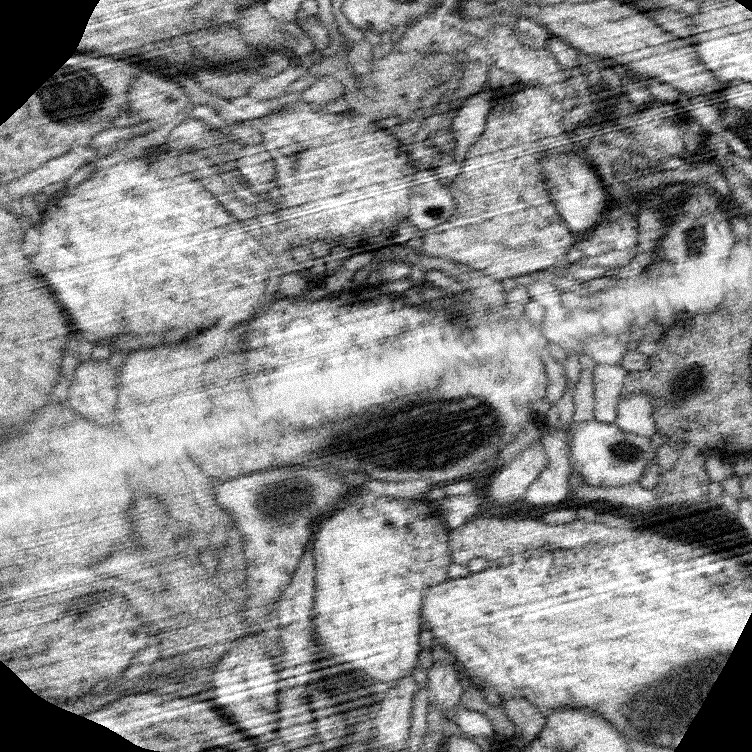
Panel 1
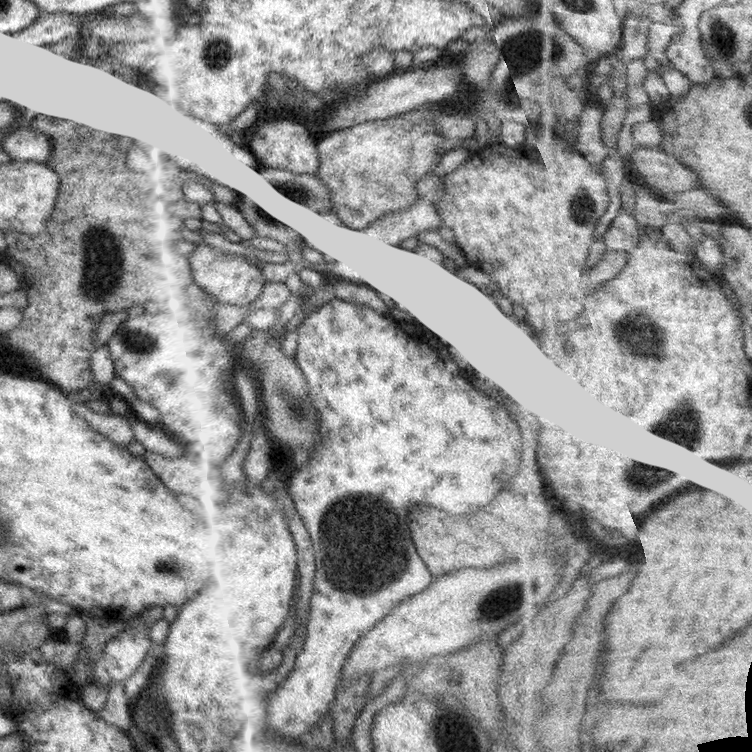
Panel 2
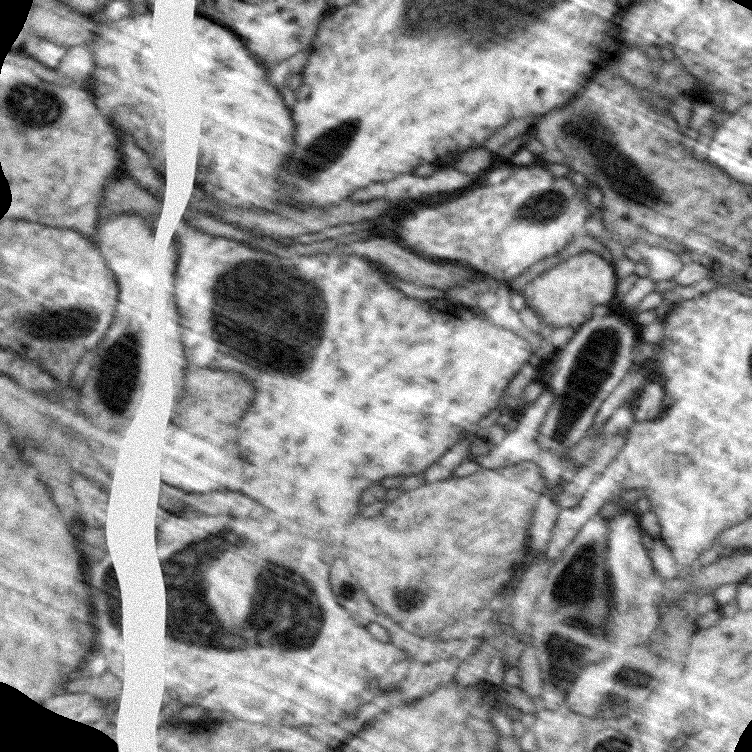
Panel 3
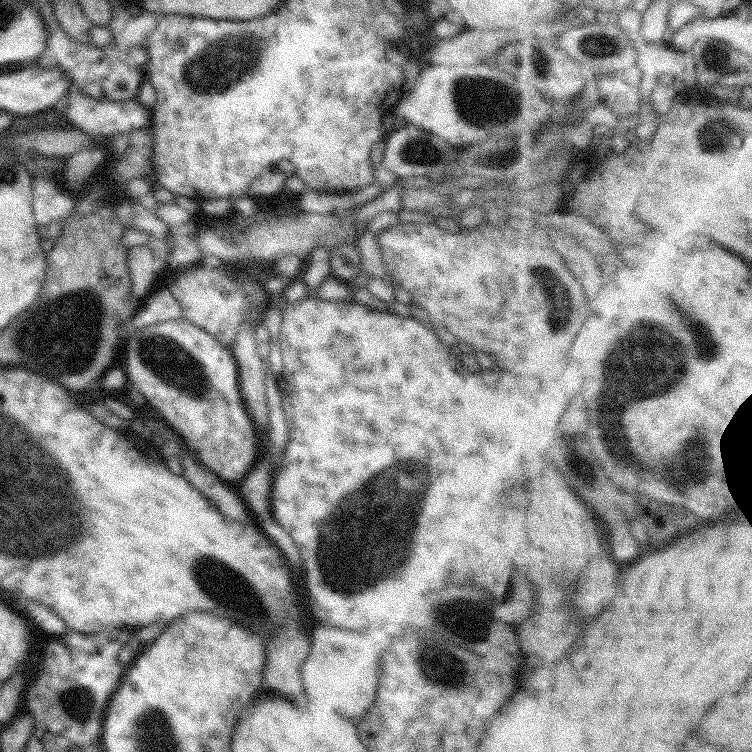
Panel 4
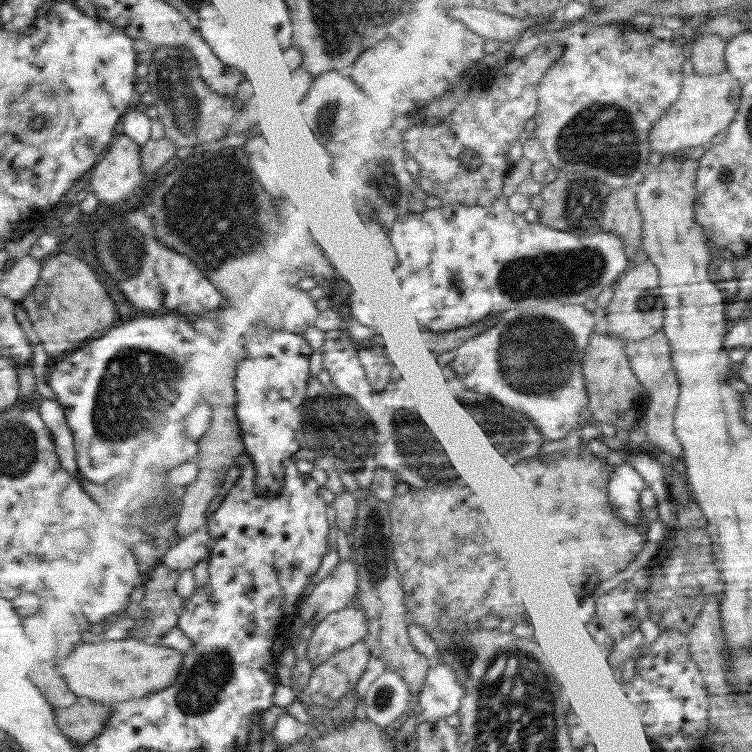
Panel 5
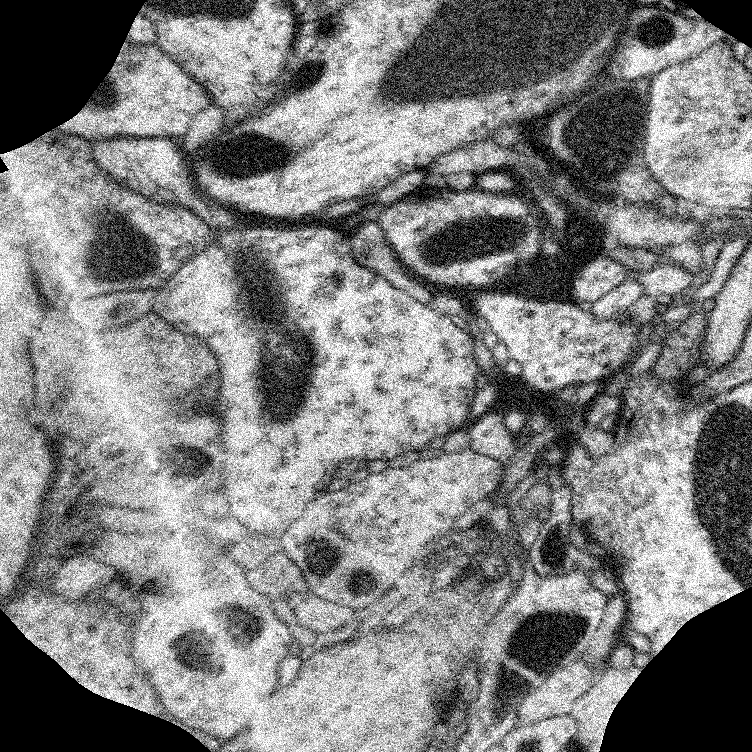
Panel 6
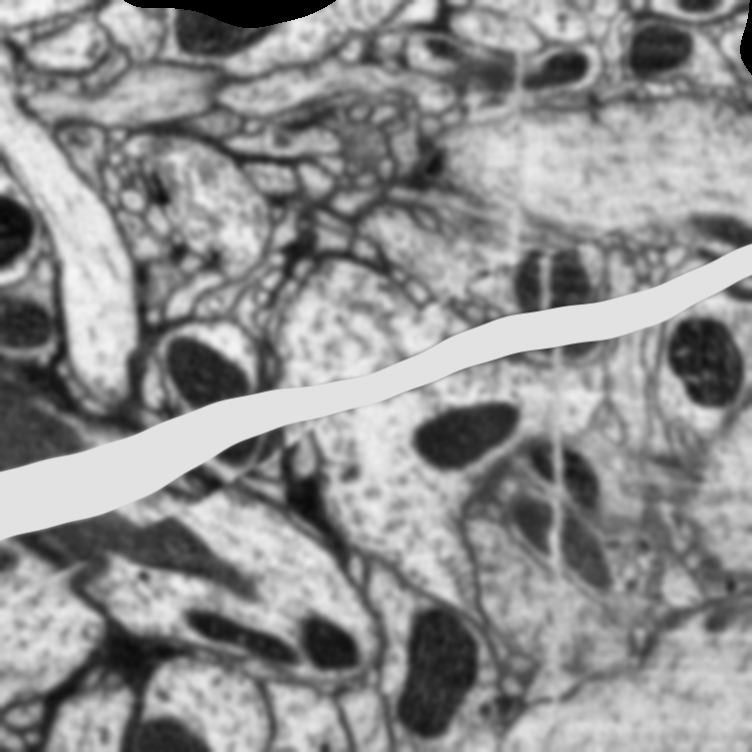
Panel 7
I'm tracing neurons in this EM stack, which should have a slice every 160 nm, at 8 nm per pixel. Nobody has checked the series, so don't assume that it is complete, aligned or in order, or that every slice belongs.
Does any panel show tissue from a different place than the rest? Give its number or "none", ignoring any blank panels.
5

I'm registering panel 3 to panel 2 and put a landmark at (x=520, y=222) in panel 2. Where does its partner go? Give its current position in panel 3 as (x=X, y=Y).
(x=457, y=545)

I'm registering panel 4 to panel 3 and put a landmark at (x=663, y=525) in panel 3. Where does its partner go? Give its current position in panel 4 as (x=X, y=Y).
(x=389, y=98)

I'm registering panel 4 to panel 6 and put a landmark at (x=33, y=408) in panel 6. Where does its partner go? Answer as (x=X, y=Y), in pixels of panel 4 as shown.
(x=607, y=621)

